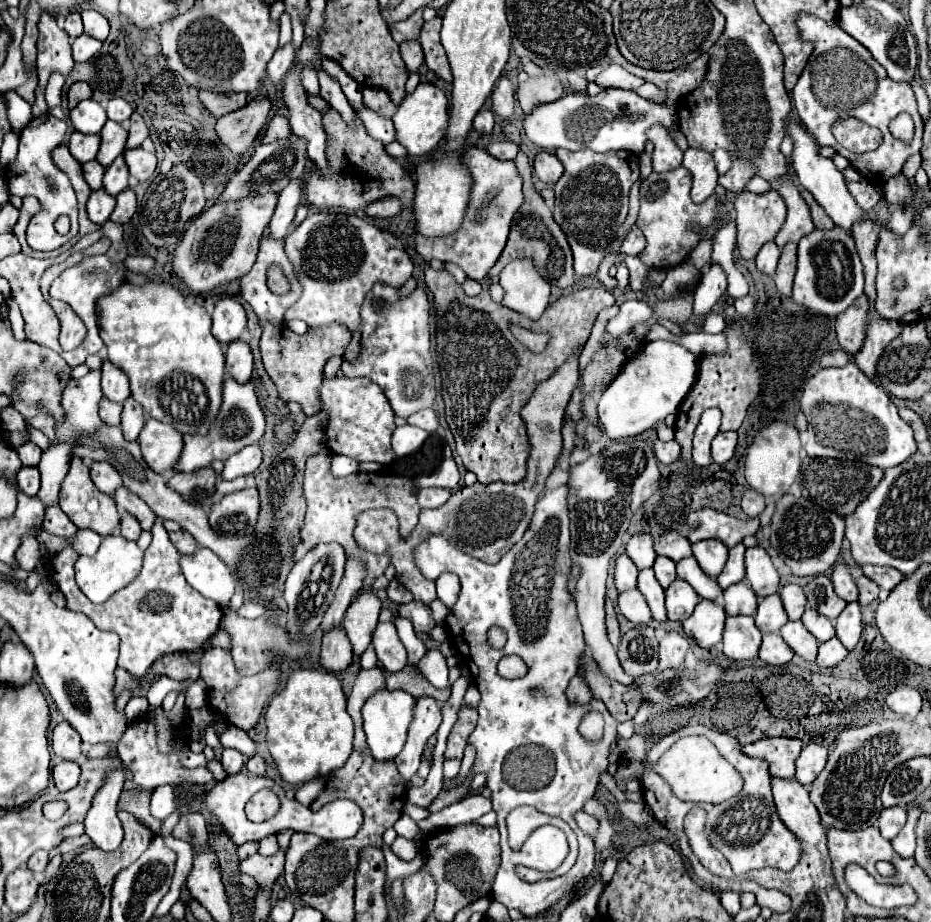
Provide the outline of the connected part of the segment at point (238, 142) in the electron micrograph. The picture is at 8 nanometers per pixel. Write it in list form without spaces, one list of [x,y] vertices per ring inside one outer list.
[[[263,95],[255,97],[239,111],[233,111],[231,115],[223,115],[217,119],[217,137],[229,151],[237,155],[247,155],[261,137],[261,131],[267,125],[269,111],[271,101]]]

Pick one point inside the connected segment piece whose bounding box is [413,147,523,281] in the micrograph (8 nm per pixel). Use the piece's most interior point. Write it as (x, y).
(475, 247)

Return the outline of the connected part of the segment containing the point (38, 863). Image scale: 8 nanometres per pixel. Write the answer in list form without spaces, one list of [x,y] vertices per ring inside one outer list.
[[[35,851],[29,861],[27,861],[27,867],[33,871],[33,873],[43,873],[45,867],[47,867],[47,861],[49,861],[49,853],[47,851]]]

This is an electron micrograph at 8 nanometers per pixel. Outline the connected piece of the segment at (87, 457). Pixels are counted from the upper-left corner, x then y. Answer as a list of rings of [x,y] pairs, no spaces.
[[[105,427],[99,435],[95,435],[95,439],[87,439],[87,443],[79,443],[79,447],[75,447],[73,455],[81,457],[83,461],[109,461],[117,471],[119,475],[123,477],[123,485],[133,491],[137,497],[141,497],[149,507],[151,511],[161,517],[161,519],[173,519],[177,521],[185,531],[189,531],[195,541],[201,545],[201,547],[207,547],[211,549],[213,553],[217,553],[231,569],[235,569],[235,565],[243,559],[247,547],[255,541],[255,535],[249,535],[249,537],[241,537],[241,539],[229,539],[229,537],[221,537],[217,535],[209,523],[207,523],[207,513],[201,505],[195,505],[191,501],[185,501],[177,491],[171,491],[167,485],[165,485],[165,479],[161,473],[155,473],[151,471],[151,467],[147,467],[145,459],[141,457],[141,451],[139,451],[139,443],[137,441],[127,441],[121,433],[121,427]]]

